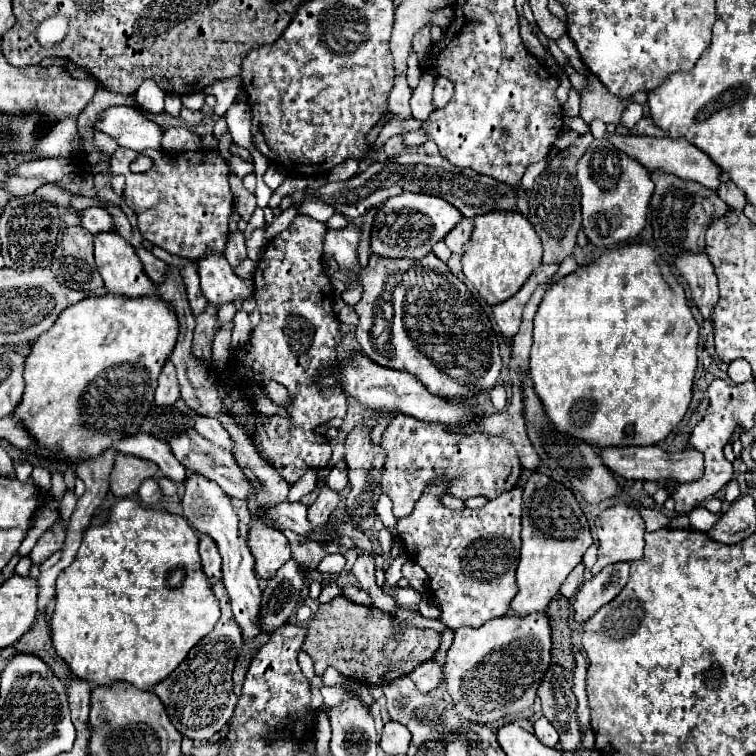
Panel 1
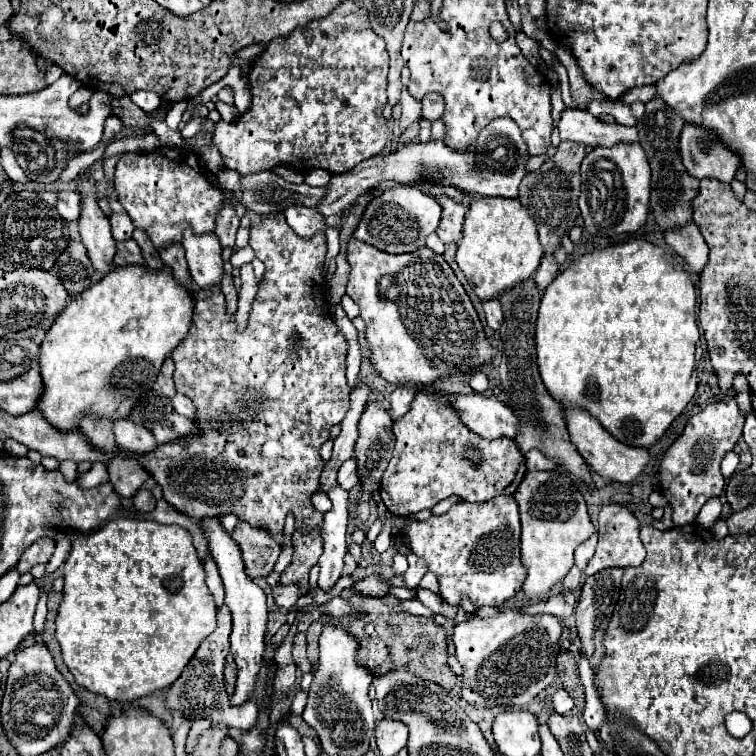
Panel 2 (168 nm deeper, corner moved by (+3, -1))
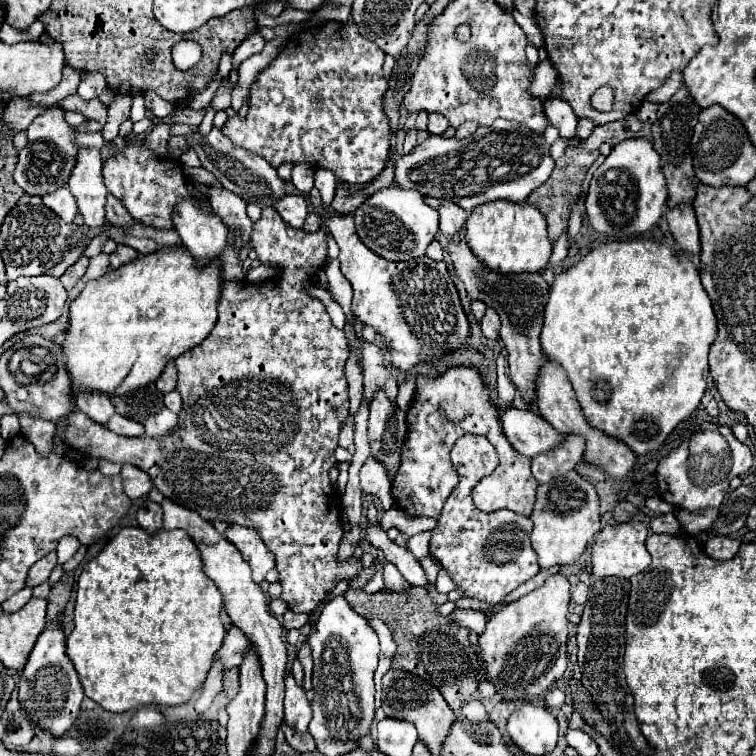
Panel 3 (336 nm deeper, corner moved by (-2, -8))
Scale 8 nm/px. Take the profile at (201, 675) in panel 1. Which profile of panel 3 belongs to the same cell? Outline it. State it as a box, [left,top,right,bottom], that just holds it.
[215,624,249,668]

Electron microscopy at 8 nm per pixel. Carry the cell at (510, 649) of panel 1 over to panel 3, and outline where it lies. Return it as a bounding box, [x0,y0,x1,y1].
[479,574,571,702]

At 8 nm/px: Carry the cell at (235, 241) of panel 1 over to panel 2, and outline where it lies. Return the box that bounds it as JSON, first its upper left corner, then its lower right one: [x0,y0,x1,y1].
[214,199,240,247]

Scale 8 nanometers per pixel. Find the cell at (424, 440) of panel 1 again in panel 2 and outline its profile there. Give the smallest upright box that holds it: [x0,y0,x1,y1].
[380,393,526,515]

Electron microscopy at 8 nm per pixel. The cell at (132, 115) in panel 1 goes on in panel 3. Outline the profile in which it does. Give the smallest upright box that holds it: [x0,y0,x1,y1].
[13,104,79,196]

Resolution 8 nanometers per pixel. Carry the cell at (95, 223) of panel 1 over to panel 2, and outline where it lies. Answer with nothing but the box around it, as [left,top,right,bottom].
[56,189,80,221]

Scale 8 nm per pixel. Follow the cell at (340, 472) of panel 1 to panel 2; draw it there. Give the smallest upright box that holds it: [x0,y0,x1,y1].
[338,459,360,491]

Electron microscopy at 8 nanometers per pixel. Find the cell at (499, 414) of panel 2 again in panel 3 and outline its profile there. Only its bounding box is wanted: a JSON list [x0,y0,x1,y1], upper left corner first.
[499,408,565,458]

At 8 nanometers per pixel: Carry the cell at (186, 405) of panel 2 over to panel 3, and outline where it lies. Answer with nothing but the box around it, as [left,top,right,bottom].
[165,390,183,414]

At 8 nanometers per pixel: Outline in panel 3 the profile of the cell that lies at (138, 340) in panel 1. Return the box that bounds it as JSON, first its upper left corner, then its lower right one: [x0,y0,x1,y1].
[61,248,221,400]

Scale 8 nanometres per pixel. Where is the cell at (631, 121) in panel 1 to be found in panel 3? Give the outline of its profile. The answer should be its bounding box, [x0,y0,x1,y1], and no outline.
[635,102,657,122]

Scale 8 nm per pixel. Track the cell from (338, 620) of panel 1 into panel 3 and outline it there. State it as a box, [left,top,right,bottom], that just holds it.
[343,586,481,710]

